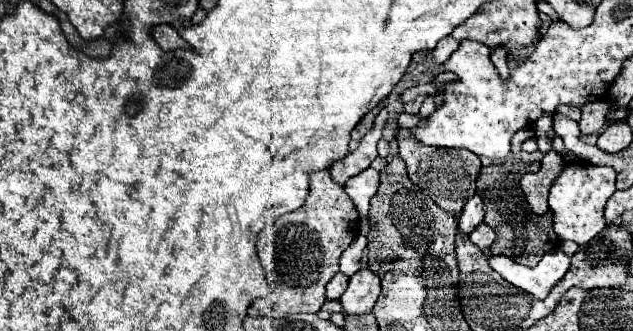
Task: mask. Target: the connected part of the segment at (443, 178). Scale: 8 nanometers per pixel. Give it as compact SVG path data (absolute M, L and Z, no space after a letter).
M397 130L395 138L399 142L399 156L407 164L407 172L409 172L411 182L415 186L419 186L421 190L425 190L429 194L429 198L439 204L441 210L449 212L455 218L461 216L461 208L475 194L475 182L477 182L477 176L481 170L481 158L477 158L469 150L433 148L433 146L419 144L413 138L411 130Z

